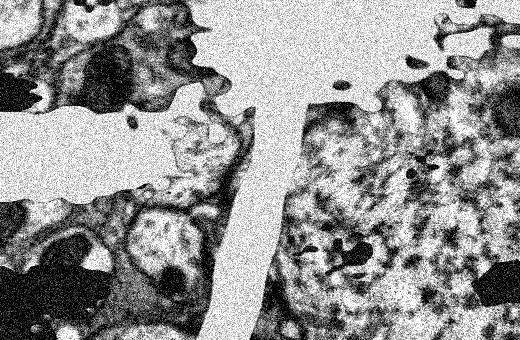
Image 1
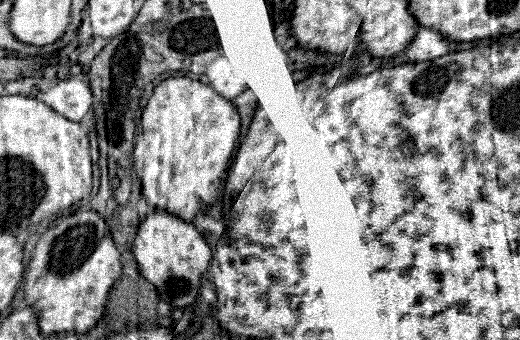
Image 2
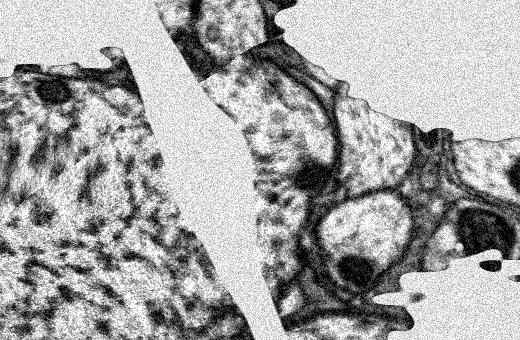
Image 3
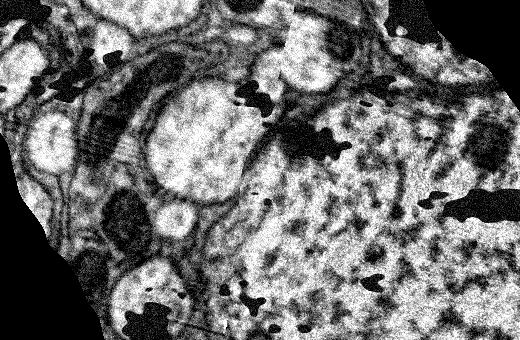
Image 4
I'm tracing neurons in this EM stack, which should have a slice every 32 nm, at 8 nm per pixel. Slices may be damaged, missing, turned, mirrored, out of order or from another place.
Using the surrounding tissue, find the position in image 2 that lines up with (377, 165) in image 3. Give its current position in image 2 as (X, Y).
(175, 178)

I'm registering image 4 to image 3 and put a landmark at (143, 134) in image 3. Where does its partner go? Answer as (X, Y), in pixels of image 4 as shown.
(283, 257)

